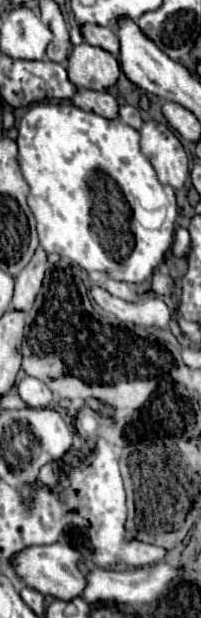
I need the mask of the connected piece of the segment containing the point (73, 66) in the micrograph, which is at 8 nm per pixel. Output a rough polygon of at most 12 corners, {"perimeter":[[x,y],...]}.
{"perimeter":[[86,42],[66,70],[78,88],[106,90],[120,76],[118,58]]}

